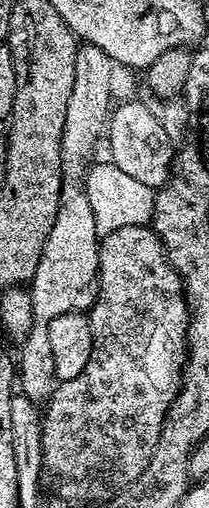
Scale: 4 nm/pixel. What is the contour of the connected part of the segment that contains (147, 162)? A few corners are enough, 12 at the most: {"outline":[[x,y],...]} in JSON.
{"outline":[[141,99],[109,114],[109,159],[155,190],[176,144]]}

